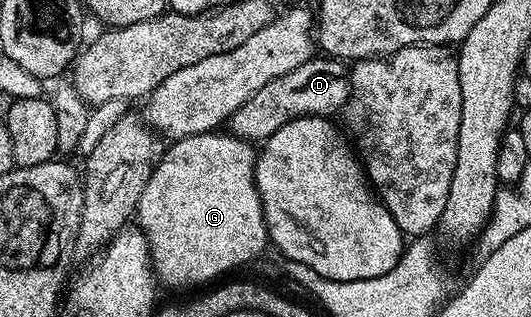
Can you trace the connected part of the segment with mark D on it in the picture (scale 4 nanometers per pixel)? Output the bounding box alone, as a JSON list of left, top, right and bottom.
[228,55,350,143]

